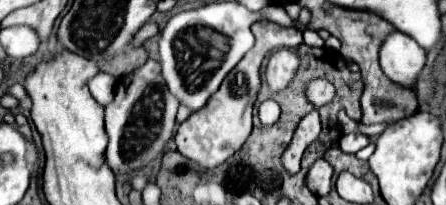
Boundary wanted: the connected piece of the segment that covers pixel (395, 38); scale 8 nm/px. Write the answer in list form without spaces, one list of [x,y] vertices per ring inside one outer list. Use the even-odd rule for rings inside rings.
[[[393,30],[381,44],[379,50],[379,62],[383,72],[397,84],[403,84],[407,88],[413,86],[417,74],[425,66],[425,50],[409,38],[407,34]]]

